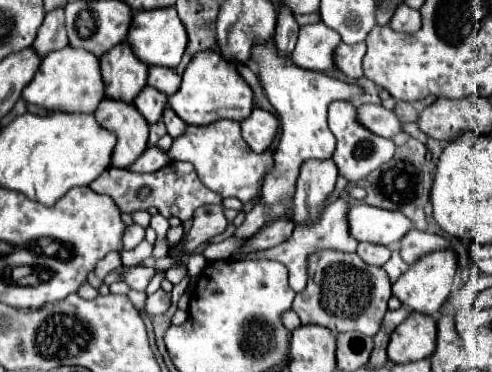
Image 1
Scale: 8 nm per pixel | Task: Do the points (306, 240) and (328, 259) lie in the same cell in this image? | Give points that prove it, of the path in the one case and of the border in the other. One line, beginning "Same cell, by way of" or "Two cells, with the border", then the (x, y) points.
Two cells, with the border (297, 293), (301, 292), (306, 287), (308, 281), (307, 259), (310, 257), (311, 253), (317, 252), (321, 249), (338, 249), (342, 252), (356, 253)

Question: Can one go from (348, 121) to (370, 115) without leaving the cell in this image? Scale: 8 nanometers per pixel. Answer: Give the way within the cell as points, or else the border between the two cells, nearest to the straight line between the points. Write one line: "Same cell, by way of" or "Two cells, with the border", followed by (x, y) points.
Two cells, with the border (357, 110), (358, 120), (363, 125), (366, 125), (366, 128), (369, 128), (374, 134), (378, 134), (378, 136), (392, 139)

